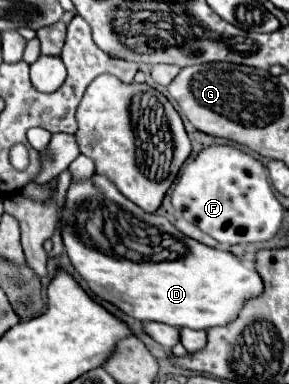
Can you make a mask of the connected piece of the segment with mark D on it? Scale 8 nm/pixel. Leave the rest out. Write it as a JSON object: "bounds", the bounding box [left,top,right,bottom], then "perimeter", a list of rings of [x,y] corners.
{"bounds":[59,176,263,330],"perimeter":[[[91,176],[87,180],[71,182],[65,204],[59,210],[59,230],[71,264],[89,284],[91,292],[127,316],[143,322],[153,320],[175,328],[187,326],[193,330],[207,330],[235,320],[243,304],[251,296],[259,296],[263,292],[263,280],[251,264],[235,258],[227,250],[209,248],[193,238],[187,238],[159,214],[143,212],[105,176]]]}

